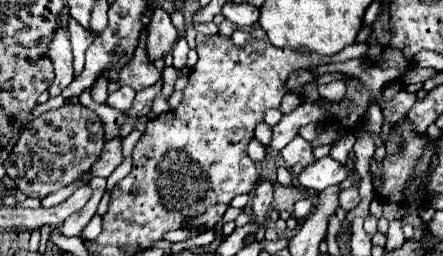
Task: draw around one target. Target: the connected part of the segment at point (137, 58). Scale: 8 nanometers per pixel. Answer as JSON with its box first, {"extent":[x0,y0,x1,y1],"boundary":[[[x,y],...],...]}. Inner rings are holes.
{"extent":[108,29,161,93],"boundary":[[[143,29],[133,57],[123,65],[123,69],[119,73],[119,81],[109,83],[108,93],[116,91],[120,85],[129,85],[135,91],[141,91],[145,87],[157,83],[159,79],[161,79],[161,71],[155,69],[155,65],[149,61],[149,57],[145,57],[145,29]]]}

